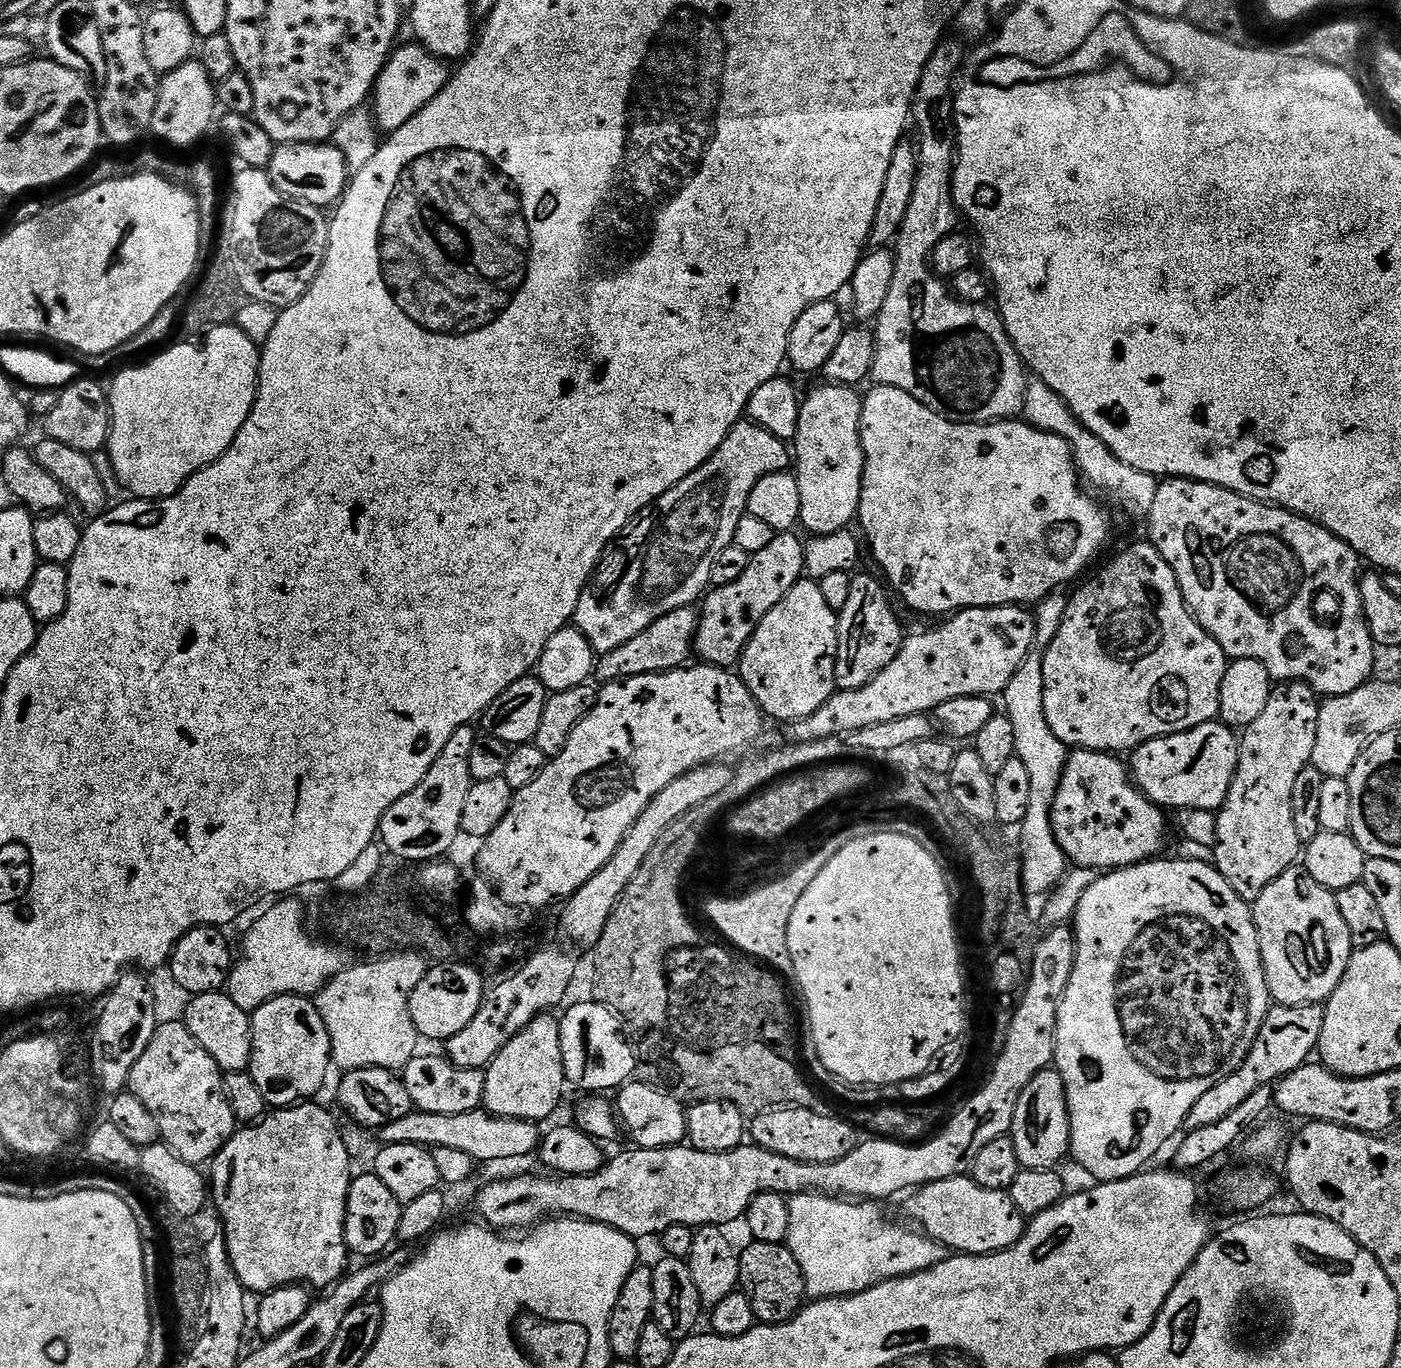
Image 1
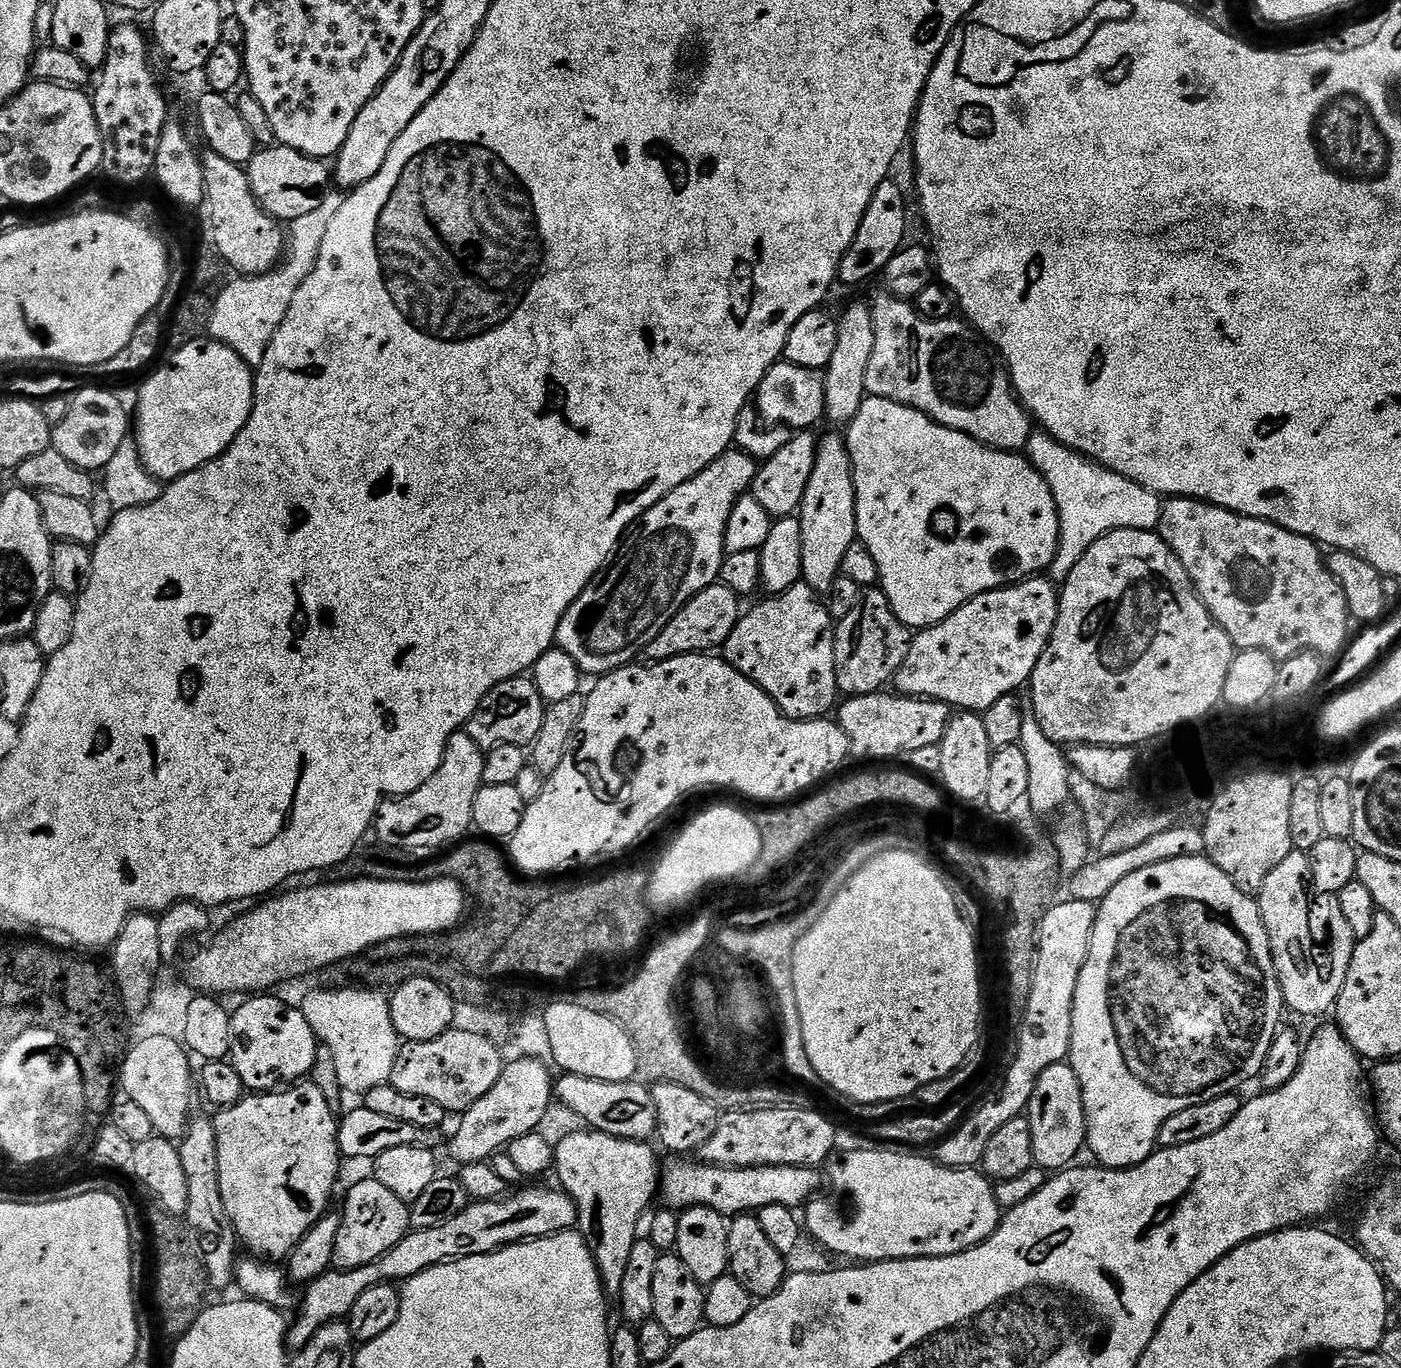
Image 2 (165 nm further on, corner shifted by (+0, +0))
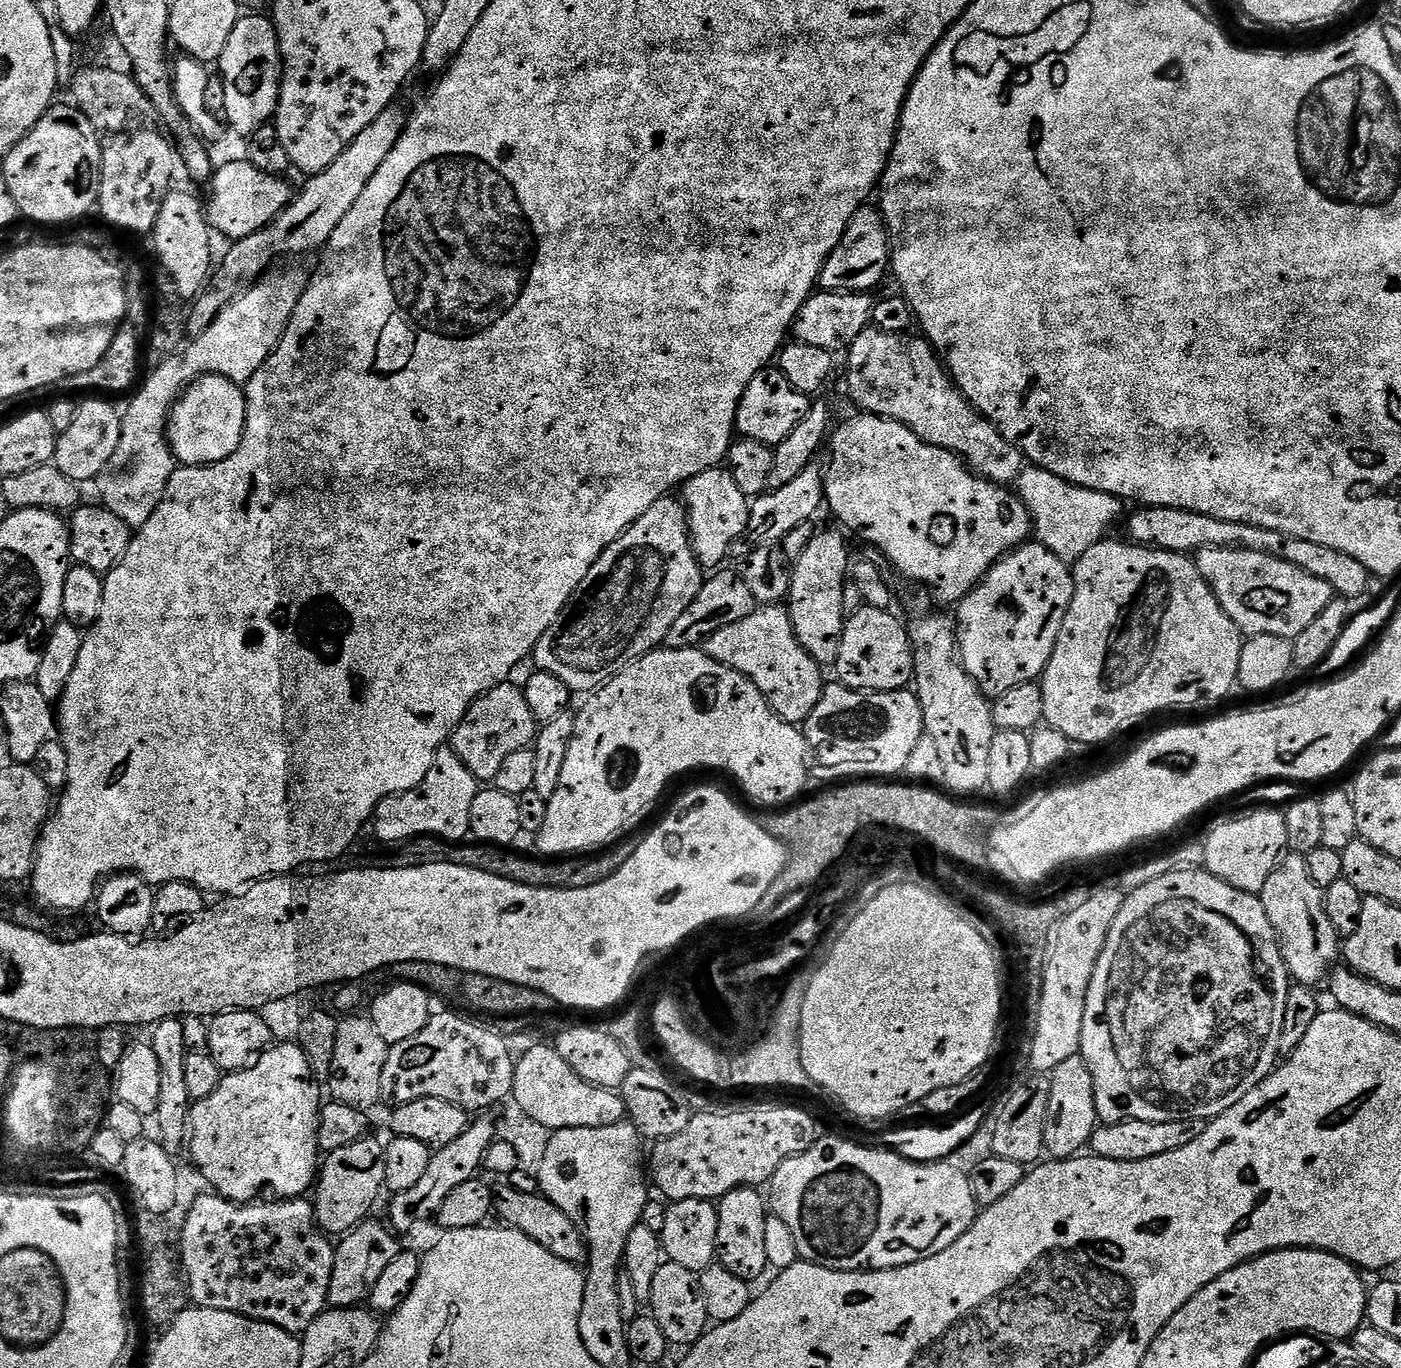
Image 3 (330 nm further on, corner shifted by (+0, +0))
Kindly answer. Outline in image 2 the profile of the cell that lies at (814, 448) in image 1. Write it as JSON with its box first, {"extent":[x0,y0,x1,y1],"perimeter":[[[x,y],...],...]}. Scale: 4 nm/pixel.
{"extent":[798,430,857,594],"perimeter":[[[832,430],[829,436],[821,435],[816,445],[816,461],[814,474],[810,474],[810,482],[806,482],[806,494],[800,503],[798,519],[802,538],[800,539],[799,571],[803,583],[811,586],[817,594],[827,594],[830,586],[834,586],[834,578],[840,575],[840,563],[846,558],[846,550],[857,543],[856,534],[856,491],[854,490],[854,474],[848,453],[848,441],[839,431]]]}

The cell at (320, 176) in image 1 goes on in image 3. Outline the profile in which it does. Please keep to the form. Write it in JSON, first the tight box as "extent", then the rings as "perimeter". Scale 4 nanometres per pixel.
{"extent":[206,158,294,241],"perimeter":[[[246,158],[232,160],[215,169],[210,187],[207,189],[206,215],[208,223],[217,233],[228,236],[229,241],[241,240],[268,224],[276,223],[284,209],[292,203],[294,188],[287,184],[284,176],[271,176]]]}

